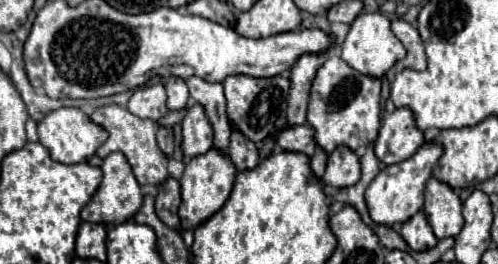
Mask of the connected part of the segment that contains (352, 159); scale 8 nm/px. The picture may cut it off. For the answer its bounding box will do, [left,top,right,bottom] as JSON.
[324,147,360,187]

